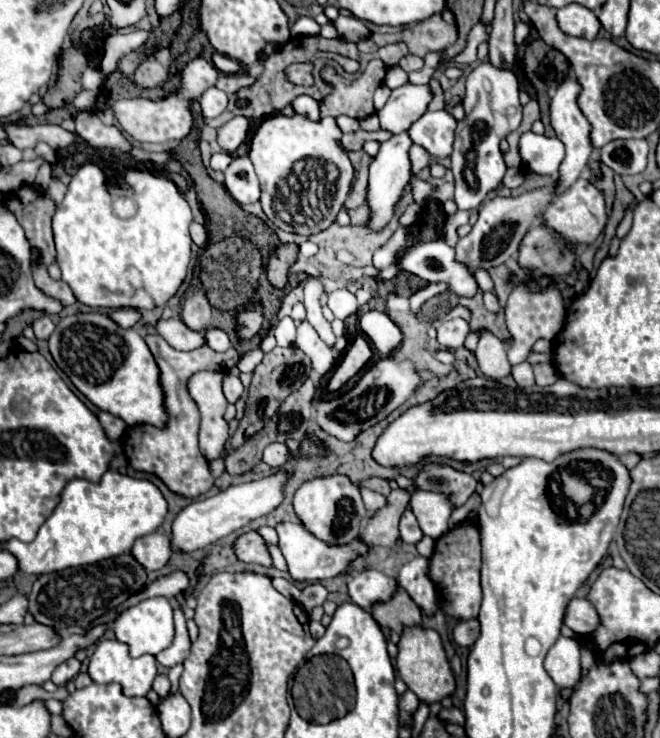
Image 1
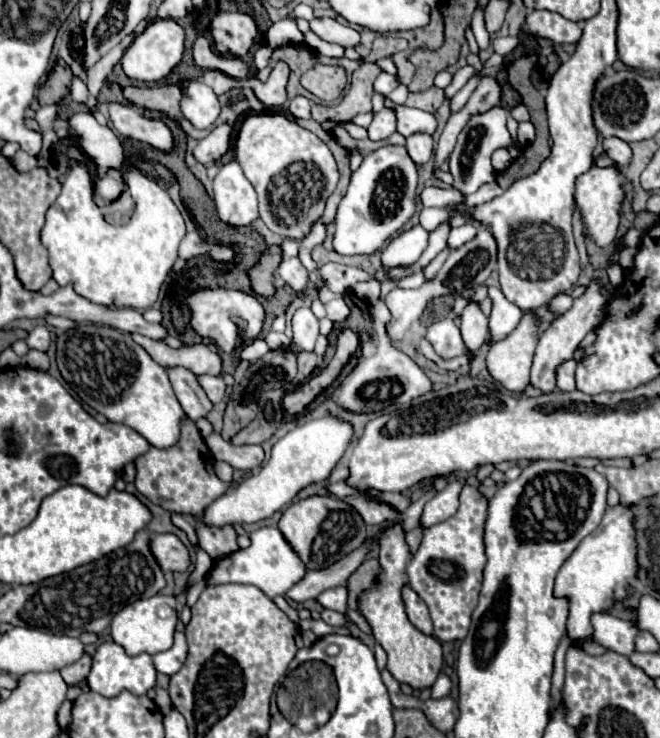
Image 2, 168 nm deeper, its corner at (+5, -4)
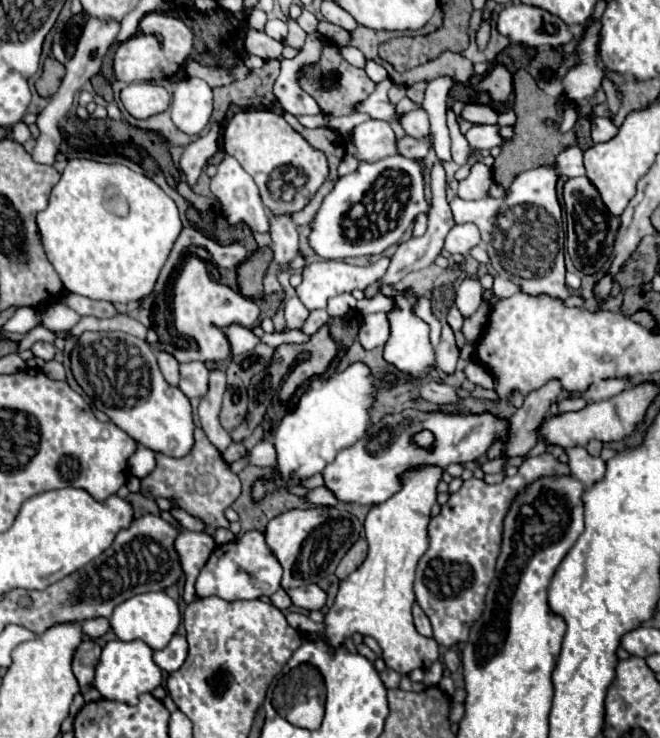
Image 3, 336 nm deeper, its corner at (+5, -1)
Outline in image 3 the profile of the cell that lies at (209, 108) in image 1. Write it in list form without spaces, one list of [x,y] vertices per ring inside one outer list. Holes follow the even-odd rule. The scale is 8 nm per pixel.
[[[189,77],[175,85],[171,101],[171,119],[183,133],[201,133],[209,125],[211,113],[213,91],[203,79]]]

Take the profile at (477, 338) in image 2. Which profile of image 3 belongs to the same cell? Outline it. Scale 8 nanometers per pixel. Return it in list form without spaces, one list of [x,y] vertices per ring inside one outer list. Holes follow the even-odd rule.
[[[465,279],[461,287],[457,289],[455,305],[461,311],[461,315],[467,319],[471,317],[483,301],[483,287],[479,285],[479,279]]]

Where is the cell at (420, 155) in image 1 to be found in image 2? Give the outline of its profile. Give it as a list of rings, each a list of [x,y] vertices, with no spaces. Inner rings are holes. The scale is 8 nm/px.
[[[417,132],[407,138],[407,152],[415,164],[425,164],[433,156],[433,138],[429,134]]]

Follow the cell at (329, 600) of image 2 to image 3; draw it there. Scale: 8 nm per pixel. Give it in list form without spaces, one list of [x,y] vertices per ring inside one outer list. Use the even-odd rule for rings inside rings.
[[[307,585],[307,587],[297,587],[287,591],[293,599],[293,605],[303,607],[303,609],[323,609],[327,603],[327,593],[319,585]]]

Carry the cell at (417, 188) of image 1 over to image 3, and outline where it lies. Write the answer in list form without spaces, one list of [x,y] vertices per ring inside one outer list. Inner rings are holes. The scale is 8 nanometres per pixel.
[[[475,163],[475,169],[471,169],[469,177],[459,181],[459,189],[457,189],[457,197],[461,199],[483,199],[489,191],[493,183],[493,175],[491,175],[491,167],[487,167],[485,163]]]

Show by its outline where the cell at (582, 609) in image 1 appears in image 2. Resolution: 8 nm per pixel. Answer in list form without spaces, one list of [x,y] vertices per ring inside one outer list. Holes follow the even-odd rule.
[[[595,614],[591,622],[595,630],[593,638],[597,644],[623,656],[631,656],[635,652],[635,636],[639,630],[631,622],[625,622],[611,614]]]

